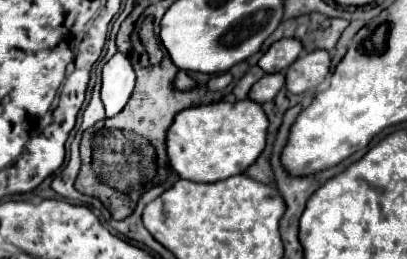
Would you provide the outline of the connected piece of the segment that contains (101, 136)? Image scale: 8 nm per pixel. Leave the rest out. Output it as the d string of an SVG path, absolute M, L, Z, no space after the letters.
M133 41L129 59L137 73L135 91L119 115L103 121L103 127L95 133L93 139L81 139L83 163L75 181L75 189L85 195L97 197L109 209L113 219L125 219L127 215L131 215L137 199L153 185L167 179L165 133L173 123L173 117L181 109L205 103L197 101L199 93L195 93L195 89L175 89L173 83L179 69L175 69L169 57L163 57L161 63L151 65L141 41Z

